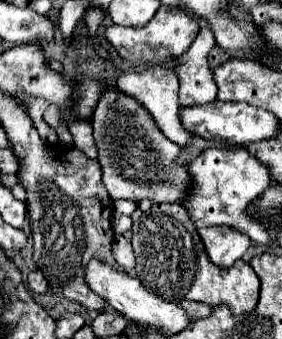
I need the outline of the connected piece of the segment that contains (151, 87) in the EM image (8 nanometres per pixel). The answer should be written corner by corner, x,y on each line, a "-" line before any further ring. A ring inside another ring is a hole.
153,66
153,70
121,74
117,78
117,88
127,92
127,94
133,94
141,104
147,104
147,110
153,114
153,118
157,120
159,128
163,130
163,134
169,140
173,140
179,146
187,146
193,140
193,134
183,130
181,124
179,124
179,108
177,108
179,106
179,79
171,70
167,70
163,66

